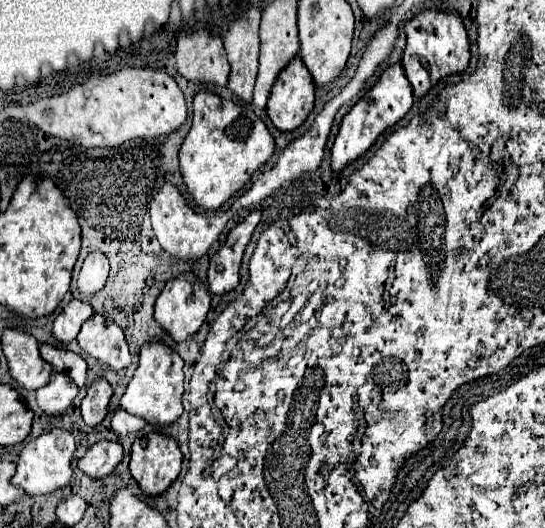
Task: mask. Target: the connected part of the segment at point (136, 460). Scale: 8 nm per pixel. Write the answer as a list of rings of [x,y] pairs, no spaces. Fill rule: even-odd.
[[[149,433],[149,435],[137,437],[131,449],[131,475],[147,495],[159,495],[177,479],[181,471],[181,457],[183,455],[179,451],[177,441],[169,435]]]

